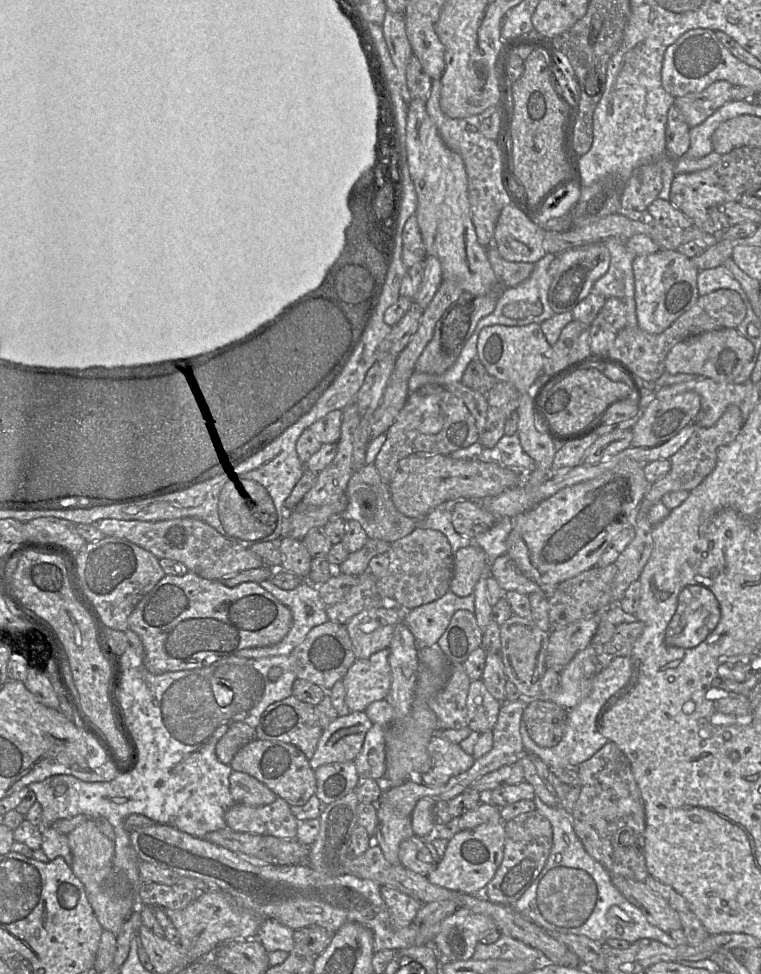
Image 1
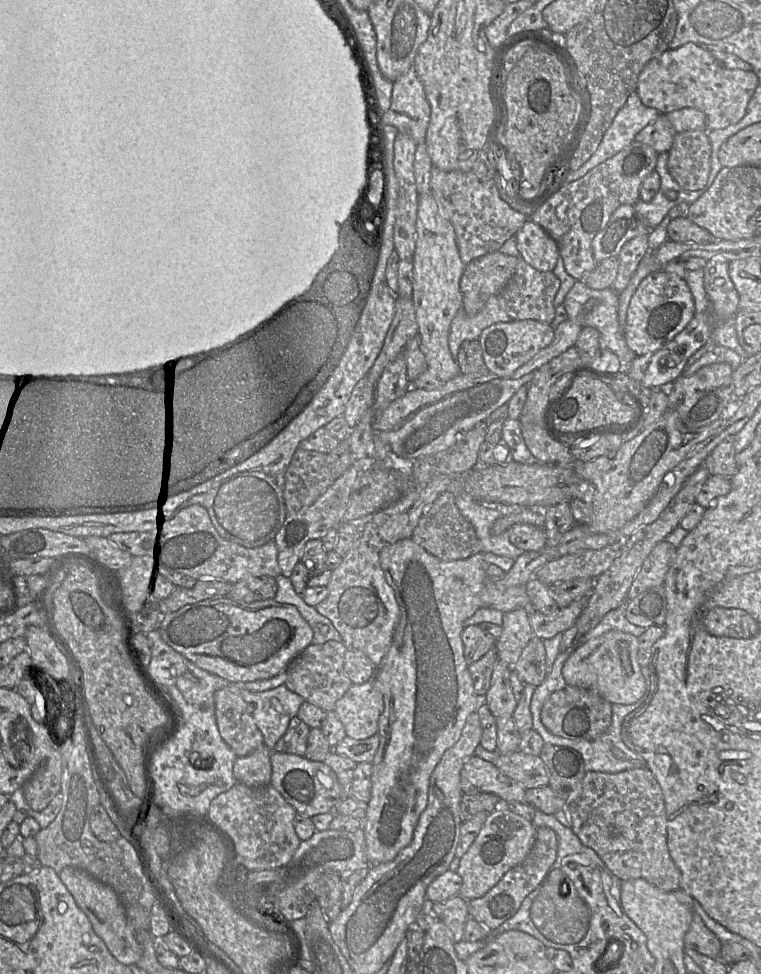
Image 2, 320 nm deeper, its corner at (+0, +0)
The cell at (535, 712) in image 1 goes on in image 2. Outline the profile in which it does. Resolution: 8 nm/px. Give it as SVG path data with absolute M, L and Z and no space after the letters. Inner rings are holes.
M567 685L553 692L541 709L541 722L552 734L571 740L593 740L609 729L612 720L612 704L596 692Z

